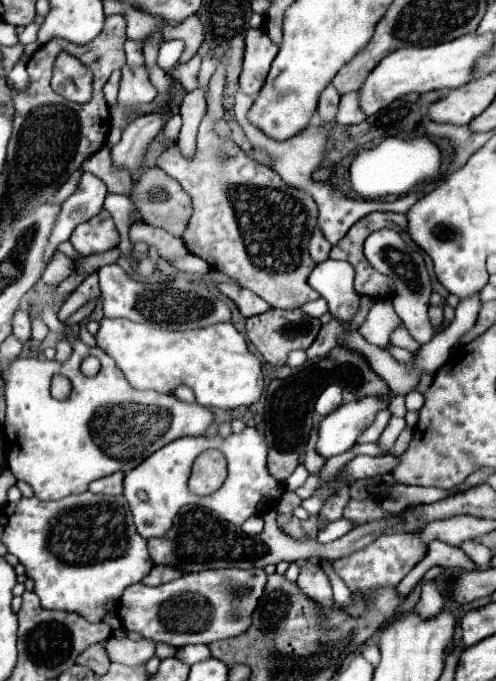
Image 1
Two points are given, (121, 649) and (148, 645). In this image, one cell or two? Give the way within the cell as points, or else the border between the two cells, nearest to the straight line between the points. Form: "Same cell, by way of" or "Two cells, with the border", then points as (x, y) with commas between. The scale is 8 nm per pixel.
Same cell, by way of (132, 656)

